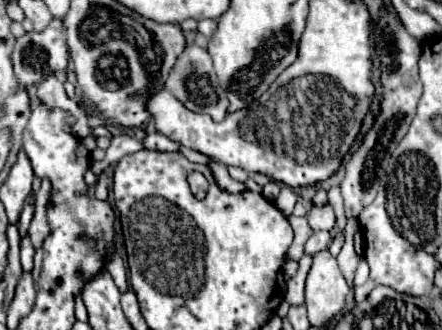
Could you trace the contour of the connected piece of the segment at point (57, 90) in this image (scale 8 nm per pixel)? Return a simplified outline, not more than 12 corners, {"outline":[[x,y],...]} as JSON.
{"outline":[[55,75],[43,79],[37,97],[45,105],[69,109],[79,117],[75,101],[65,95]]}

